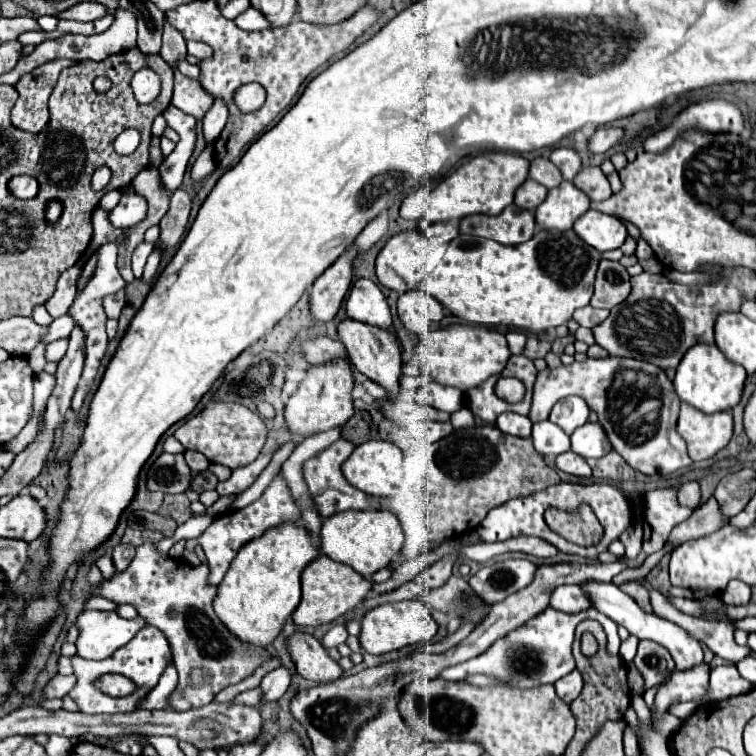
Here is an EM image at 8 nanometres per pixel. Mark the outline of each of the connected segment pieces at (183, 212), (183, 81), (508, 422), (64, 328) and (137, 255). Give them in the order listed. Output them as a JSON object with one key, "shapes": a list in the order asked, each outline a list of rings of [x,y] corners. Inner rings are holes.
{"shapes":[[[[183,189],[173,191],[171,207],[159,223],[161,225],[161,239],[159,241],[165,245],[165,251],[173,249],[181,243],[181,239],[185,235],[189,211],[191,211],[191,197]]],[[[177,67],[171,69],[175,73],[175,91],[171,105],[175,105],[187,115],[193,115],[195,119],[203,119],[203,115],[213,105],[213,97],[209,93],[203,93],[203,87],[199,85],[197,79],[183,77],[183,73],[179,73]]],[[[503,413],[497,419],[497,427],[505,435],[517,435],[517,437],[529,437],[531,435],[531,421],[525,415],[515,415],[515,413]]],[[[63,315],[63,317],[55,319],[55,321],[49,325],[49,331],[41,337],[41,343],[51,343],[51,341],[57,341],[57,339],[65,339],[65,337],[69,337],[71,329],[73,329],[71,317]]],[[[143,241],[143,243],[139,243],[139,245],[135,247],[135,251],[133,251],[133,273],[135,273],[137,279],[141,279],[145,261],[147,261],[149,253],[153,251],[153,247],[155,247],[155,245],[153,245],[153,243],[147,243],[147,241]]]]}

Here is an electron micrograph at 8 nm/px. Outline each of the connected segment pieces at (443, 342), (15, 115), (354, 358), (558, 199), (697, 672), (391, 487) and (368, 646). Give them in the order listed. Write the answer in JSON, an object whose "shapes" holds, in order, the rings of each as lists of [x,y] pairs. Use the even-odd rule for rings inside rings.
{"shapes":[[[[449,325],[447,329],[437,329],[427,337],[421,337],[415,347],[415,359],[419,361],[421,373],[431,375],[433,381],[441,385],[457,387],[461,391],[467,391],[483,383],[487,377],[501,373],[509,357],[511,353],[505,335],[481,325]]],[[[55,59],[45,63],[43,67],[23,75],[15,89],[19,91],[19,99],[11,109],[11,121],[15,127],[25,129],[29,133],[39,133],[45,129],[49,121],[47,99],[51,95],[53,81],[61,73],[61,69],[77,65],[73,59]]],[[[345,319],[339,325],[339,337],[343,339],[351,365],[363,377],[381,385],[387,391],[389,401],[397,399],[401,393],[401,387],[399,387],[399,375],[401,375],[401,355],[399,353],[401,351],[399,351],[399,343],[395,343],[395,337],[389,331],[383,331],[383,329],[371,327],[361,321],[353,321],[353,319]]],[[[563,181],[551,189],[545,201],[535,211],[535,221],[541,229],[567,231],[589,209],[589,197],[571,181]]],[[[705,663],[687,669],[675,671],[671,677],[657,687],[655,705],[659,711],[665,711],[675,701],[695,701],[699,705],[705,703],[709,689],[709,669]]],[[[367,441],[355,447],[349,459],[341,465],[341,471],[345,479],[359,491],[375,497],[389,497],[389,495],[395,495],[403,479],[403,453],[397,445],[389,441]]],[[[397,601],[377,605],[375,609],[367,611],[361,619],[361,633],[359,643],[367,653],[383,655],[389,651],[397,651],[409,645],[431,641],[437,635],[437,621],[433,619],[429,607],[423,601]]]]}

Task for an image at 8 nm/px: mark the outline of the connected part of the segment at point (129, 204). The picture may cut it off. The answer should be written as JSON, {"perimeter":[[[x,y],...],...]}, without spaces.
{"perimeter":[[[123,193],[117,207],[111,211],[115,227],[133,227],[147,215],[147,201],[137,193]]]}

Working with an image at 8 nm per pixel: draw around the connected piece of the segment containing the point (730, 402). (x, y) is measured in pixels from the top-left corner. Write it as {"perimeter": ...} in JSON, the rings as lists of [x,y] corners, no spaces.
{"perimeter":[[[699,343],[691,347],[681,359],[675,371],[673,387],[683,403],[699,409],[705,415],[711,415],[717,411],[733,409],[741,401],[745,379],[747,379],[747,373],[739,365],[733,365],[731,361],[727,361],[725,355],[717,349],[717,345]]]}

